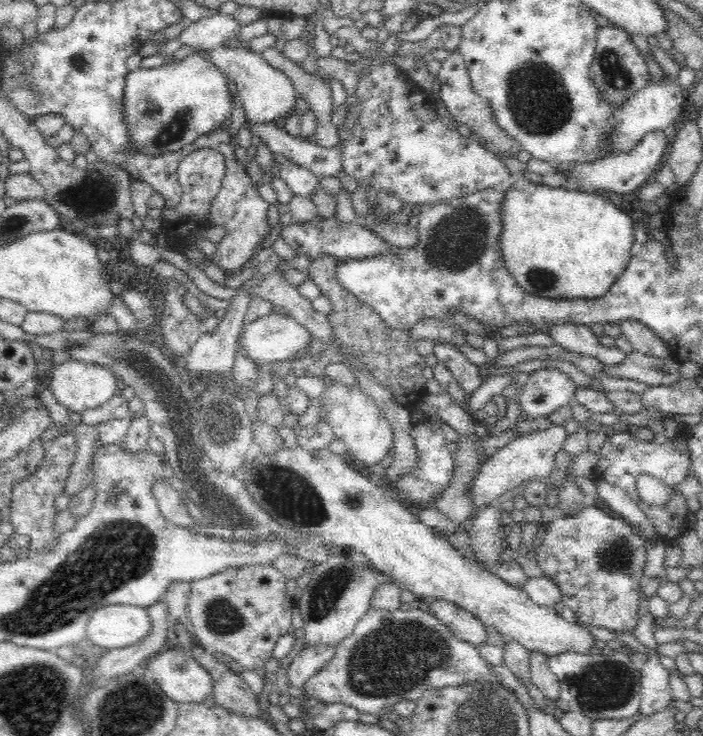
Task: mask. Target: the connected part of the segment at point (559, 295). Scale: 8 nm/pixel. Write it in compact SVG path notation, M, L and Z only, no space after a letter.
M526 180L514 182L500 209L502 232L500 249L504 267L516 285L528 295L550 299L594 299L604 296L627 270L635 230L630 216L608 195L586 194L572 188L536 185Z

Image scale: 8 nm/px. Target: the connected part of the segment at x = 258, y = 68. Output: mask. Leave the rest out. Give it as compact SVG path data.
M222 45L214 48L214 50L199 50L199 48L193 50L199 54L207 54L213 64L216 64L216 67L228 77L228 80L234 80L237 97L242 102L245 118L249 122L274 123L277 118L288 118L288 116L297 114L296 102L300 98L300 93L296 91L292 79L286 77L284 72L271 66L261 54L251 52L242 46L232 48Z

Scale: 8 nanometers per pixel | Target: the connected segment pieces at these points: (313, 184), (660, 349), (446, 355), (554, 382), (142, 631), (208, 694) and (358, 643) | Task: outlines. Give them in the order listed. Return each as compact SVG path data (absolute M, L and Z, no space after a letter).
M272 154L274 163L280 167L280 178L288 184L292 194L302 198L312 198L314 192L318 190L320 179L316 178L307 168L298 166L295 162L290 162L281 154Z
M628 319L620 322L619 326L621 335L631 343L634 351L659 359L669 357L670 349L668 349L668 345L642 322Z
M438 342L433 348L433 354L438 363L442 363L450 369L453 380L458 382L460 388L468 396L482 386L484 376L480 375L478 366L470 363L456 347L451 346L448 342Z
M541 368L530 374L530 379L520 392L522 418L549 416L560 408L575 403L577 386L567 374L558 369Z
M118 604L102 606L86 624L86 642L110 651L144 640L150 630L152 619L148 618L145 608Z
M162 650L150 658L145 670L174 702L192 704L213 698L212 677L190 650Z
M422 604L394 610L380 610L369 607L368 612L356 624L352 636L334 648L334 658L326 663L320 672L310 676L302 690L308 696L322 703L342 703L357 711L385 716L392 706L402 700L417 701L428 689L441 689L447 686L460 686L469 682L492 682L505 687L491 673L488 664L472 643L464 642L444 626L440 619L424 608Z

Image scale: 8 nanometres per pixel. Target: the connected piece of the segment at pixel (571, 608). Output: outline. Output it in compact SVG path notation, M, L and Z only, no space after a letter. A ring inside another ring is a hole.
M586 506L576 516L548 523L544 542L535 549L536 561L560 587L565 614L573 615L583 626L632 633L640 622L640 581L644 579L648 543L634 534L624 519Z

